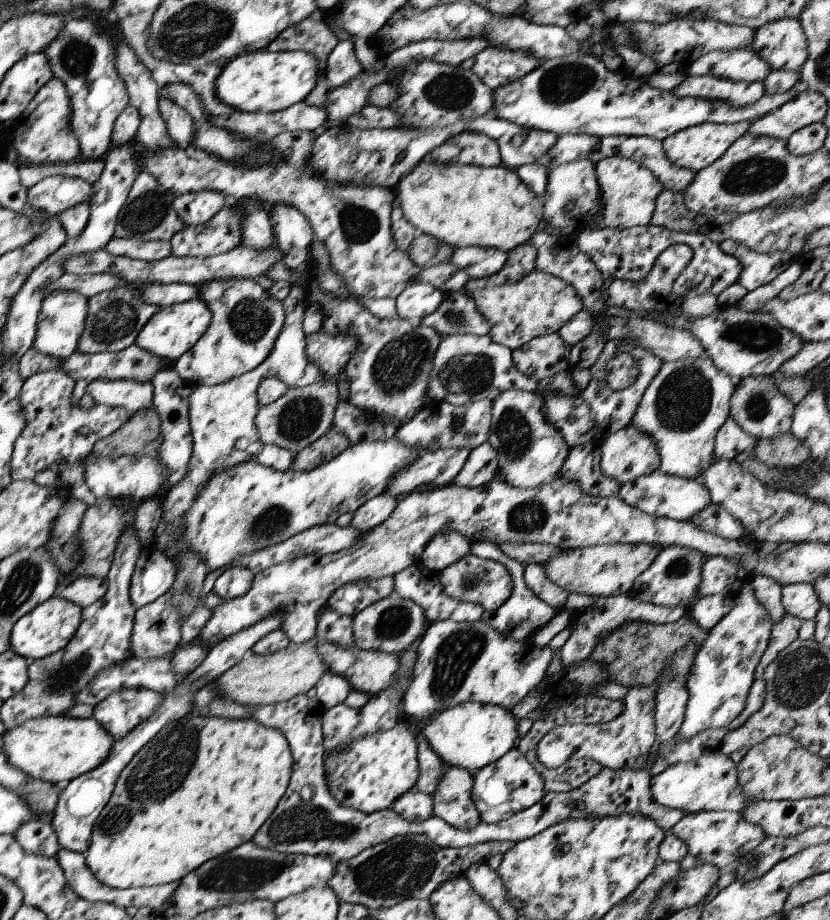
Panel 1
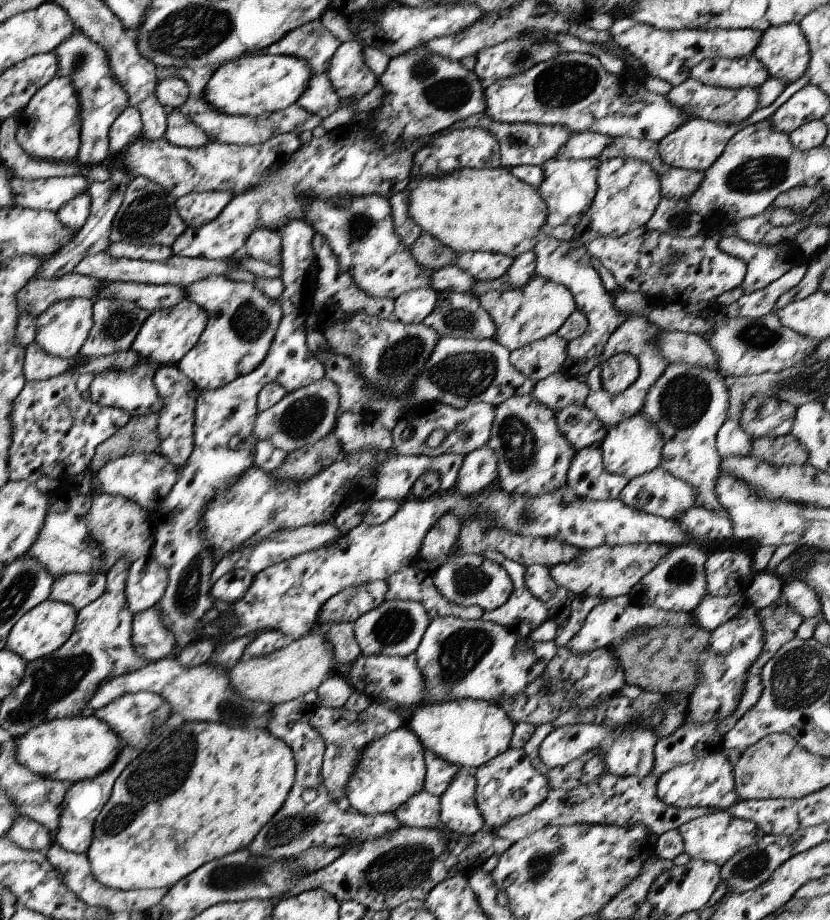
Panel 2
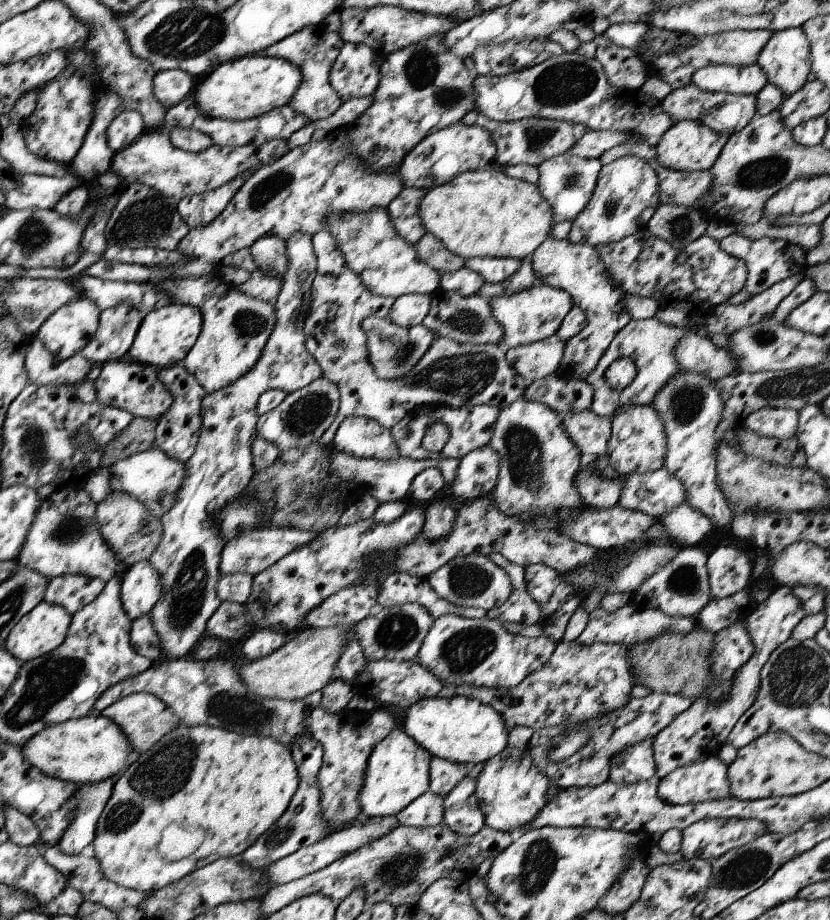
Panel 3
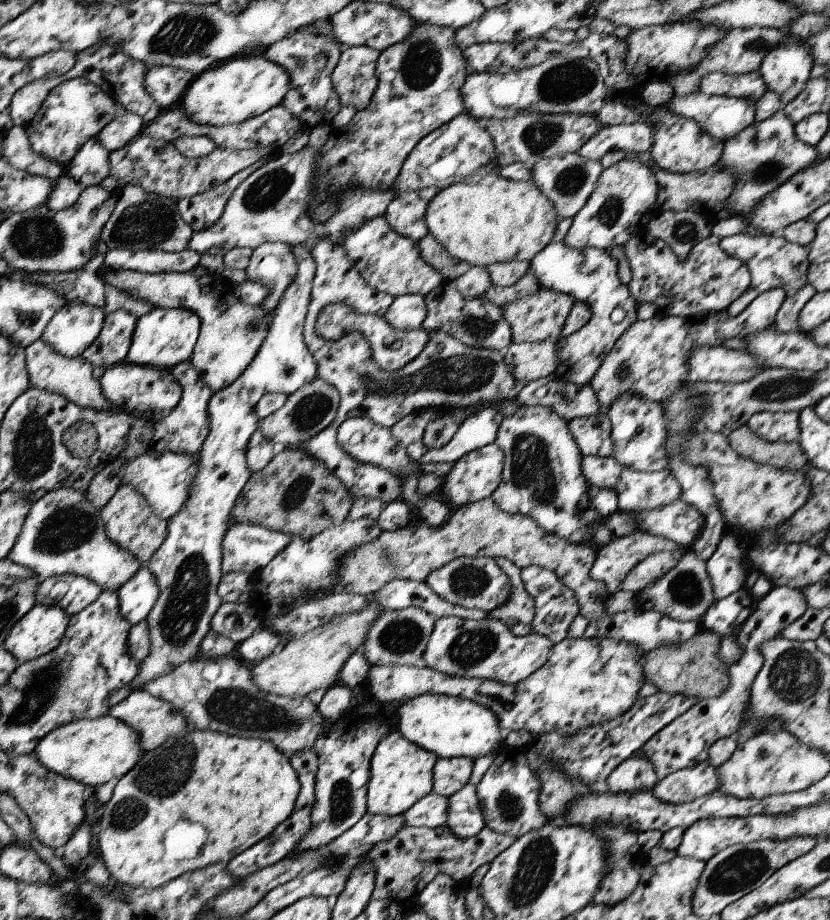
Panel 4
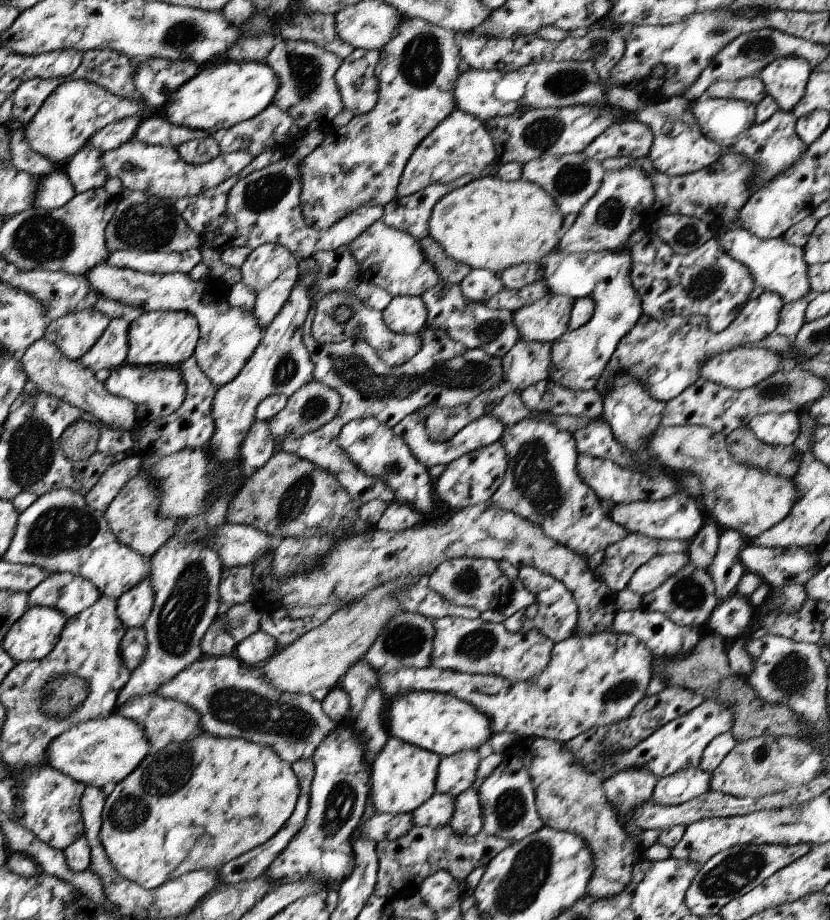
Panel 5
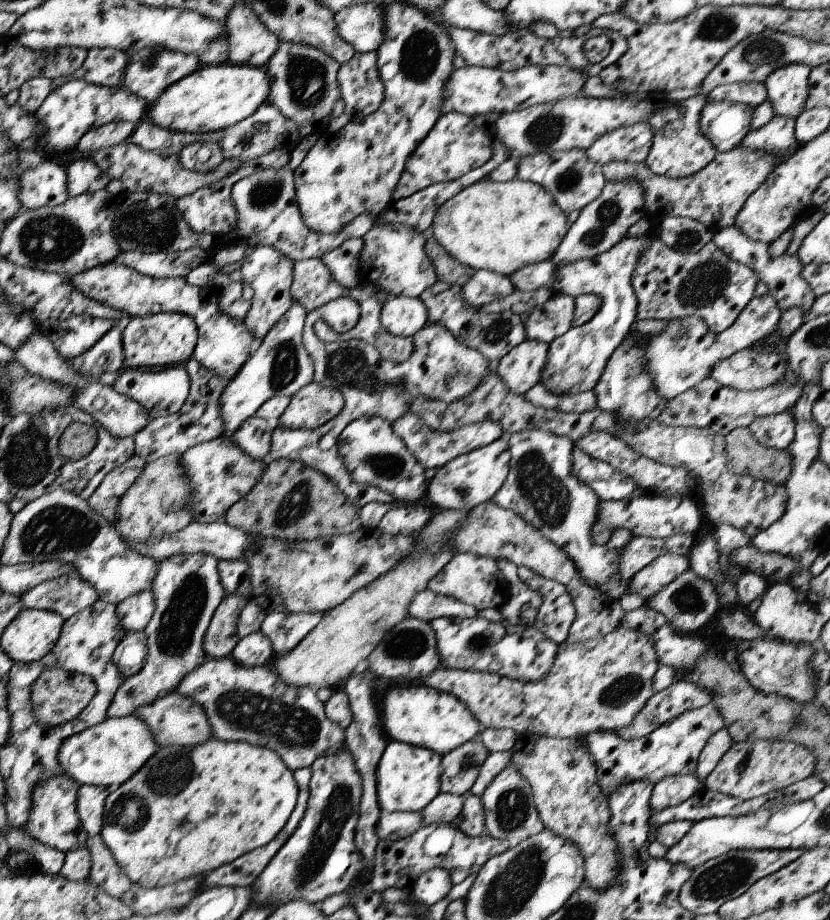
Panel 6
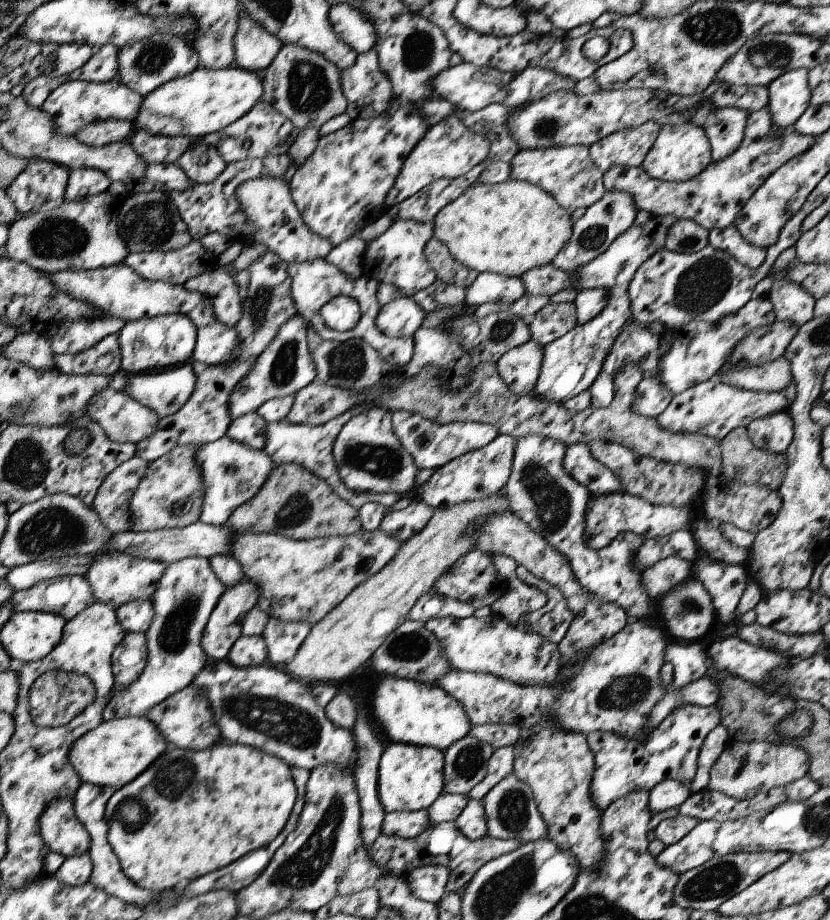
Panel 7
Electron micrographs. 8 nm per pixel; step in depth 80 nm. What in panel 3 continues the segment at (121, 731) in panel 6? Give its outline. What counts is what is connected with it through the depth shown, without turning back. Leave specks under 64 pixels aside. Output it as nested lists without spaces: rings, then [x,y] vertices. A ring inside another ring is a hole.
[[[88,715],[45,726],[40,732],[33,734],[20,747],[20,751],[23,762],[39,770],[41,774],[81,785],[101,782],[117,772],[123,772],[129,766],[126,761],[131,748],[119,726],[103,716]]]

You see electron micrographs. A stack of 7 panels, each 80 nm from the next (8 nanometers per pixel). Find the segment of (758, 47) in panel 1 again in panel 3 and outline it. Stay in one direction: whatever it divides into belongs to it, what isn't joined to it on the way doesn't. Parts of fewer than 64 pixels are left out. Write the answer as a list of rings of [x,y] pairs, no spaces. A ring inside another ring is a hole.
[[[799,27],[774,31],[769,41],[763,46],[756,64],[765,76],[766,83],[774,85],[785,97],[800,90],[806,84],[810,73],[809,44]]]

